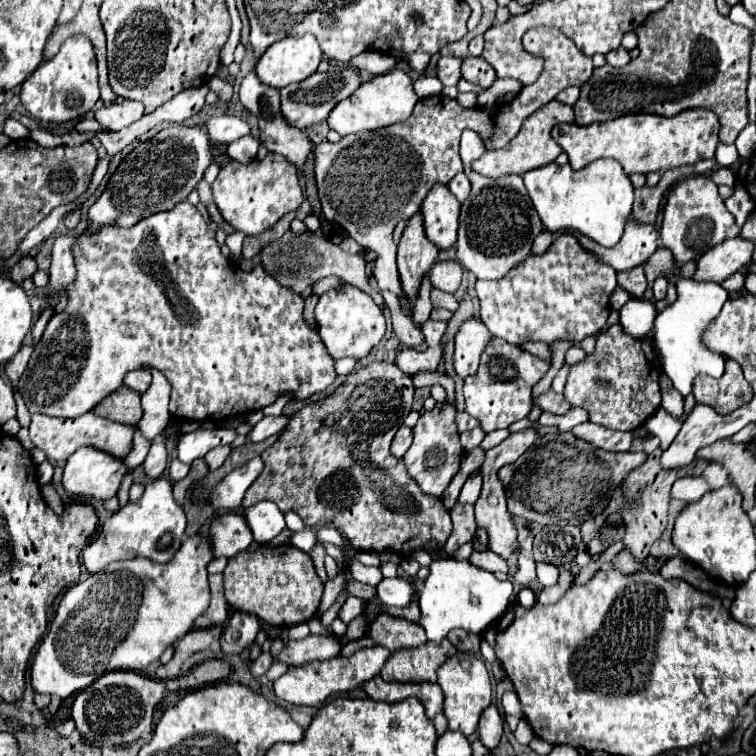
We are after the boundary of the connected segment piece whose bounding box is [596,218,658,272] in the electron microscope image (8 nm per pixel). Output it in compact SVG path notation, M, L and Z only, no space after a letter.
M630 218L620 242L608 250L596 248L596 254L614 270L622 272L644 264L654 254L656 248L658 248L656 228L652 224L634 224Z

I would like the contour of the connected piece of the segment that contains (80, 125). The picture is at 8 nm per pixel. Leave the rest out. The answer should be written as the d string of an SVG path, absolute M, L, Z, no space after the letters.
M80 120L80 122L76 122L74 130L78 130L78 132L100 132L100 130L108 130L108 128L104 128L96 120Z

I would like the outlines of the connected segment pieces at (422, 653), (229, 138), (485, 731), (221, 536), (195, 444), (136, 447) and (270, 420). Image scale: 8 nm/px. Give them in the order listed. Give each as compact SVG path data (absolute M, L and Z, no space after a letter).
M426 642L418 648L394 652L380 676L386 682L436 682L436 670L446 658L448 652L440 644Z
M212 116L204 124L210 140L218 144L228 144L242 138L244 134L250 134L250 126L236 116Z
M490 704L490 706L482 712L478 732L480 732L482 744L488 746L488 750L492 750L492 748L498 746L500 736L502 736L502 718L500 718L500 712L498 712L498 708L496 708L494 704Z
M228 512L216 516L210 524L210 548L214 558L232 558L234 554L246 550L252 544L252 532L238 512Z
M198 428L194 432L182 434L178 438L178 460L182 460L184 464L192 464L196 458L204 458L212 448L232 444L234 438L236 432L230 428Z
M136 427L132 450L124 460L126 466L129 469L134 469L139 466L146 458L150 445L150 442L142 436L140 430Z
M264 416L250 432L248 432L248 440L252 442L262 442L278 432L284 430L284 426L288 424L288 418L284 416Z

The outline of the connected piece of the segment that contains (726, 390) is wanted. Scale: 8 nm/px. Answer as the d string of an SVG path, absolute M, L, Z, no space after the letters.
M726 360L726 372L718 380L704 374L698 376L692 394L696 402L712 406L718 414L730 414L754 398L742 368L734 360Z

